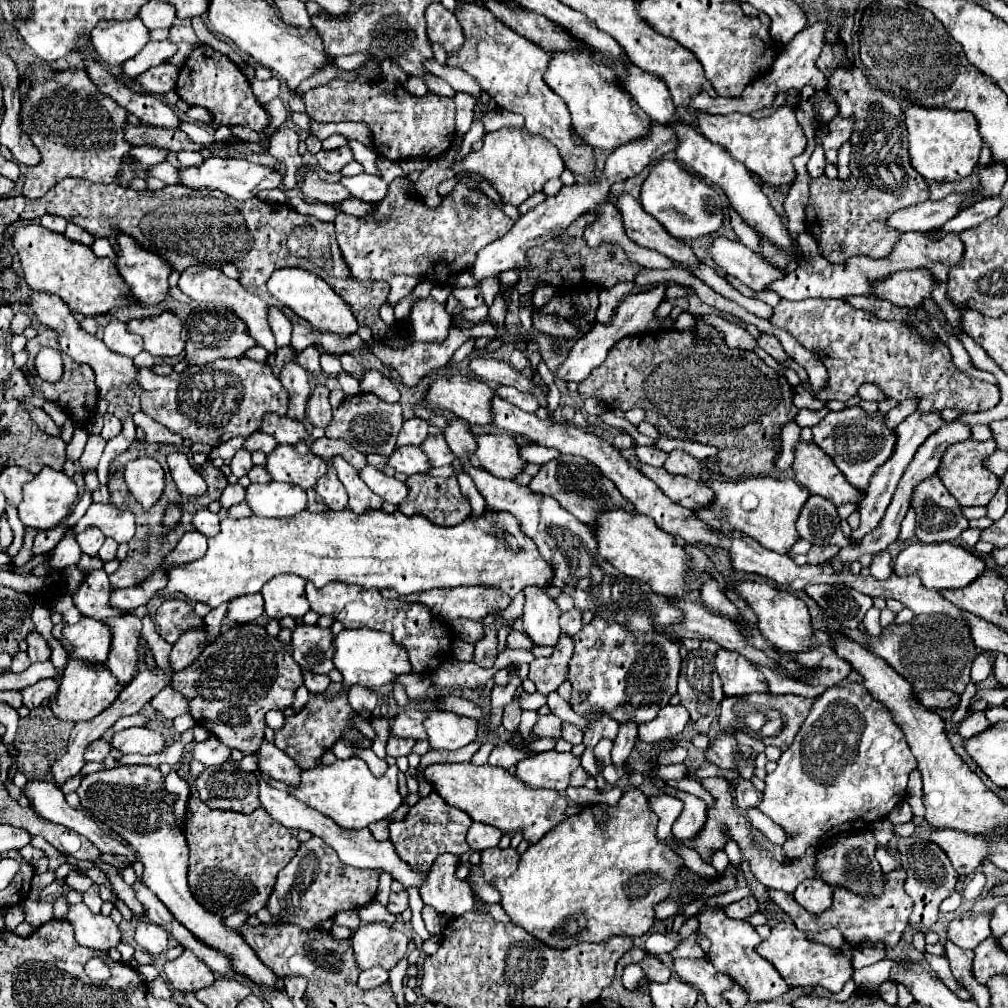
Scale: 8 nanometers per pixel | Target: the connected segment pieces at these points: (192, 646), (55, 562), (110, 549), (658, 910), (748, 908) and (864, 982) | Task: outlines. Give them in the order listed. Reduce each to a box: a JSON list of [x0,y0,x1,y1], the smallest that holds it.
[[170,629,202,671],[46,534,82,569],[98,539,118,561],[654,899,680,919],[724,897,760,919],[854,959,898,991]]

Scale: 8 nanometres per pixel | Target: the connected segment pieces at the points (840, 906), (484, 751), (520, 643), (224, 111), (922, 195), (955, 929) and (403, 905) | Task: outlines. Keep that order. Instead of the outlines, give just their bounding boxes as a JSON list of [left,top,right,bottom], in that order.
[[770,869,912,947],[471,743,494,766],[506,631,534,651],[176,45,270,133],[804,69,928,265],[948,913,992,949],[388,893,408,915]]

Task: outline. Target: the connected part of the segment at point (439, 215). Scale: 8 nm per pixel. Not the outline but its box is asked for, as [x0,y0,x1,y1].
[336,177,514,305]

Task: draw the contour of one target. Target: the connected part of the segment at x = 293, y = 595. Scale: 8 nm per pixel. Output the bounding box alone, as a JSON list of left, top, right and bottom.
[262,575,310,619]

